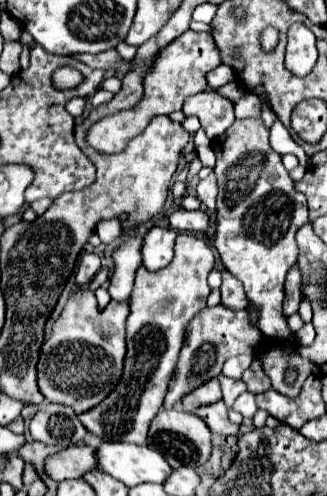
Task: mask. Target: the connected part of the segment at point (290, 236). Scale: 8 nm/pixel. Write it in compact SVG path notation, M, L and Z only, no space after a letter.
M237 119L223 137L213 141L213 151L217 155L215 173L219 183L215 249L219 251L227 271L243 283L249 303L259 309L257 327L263 331L263 335L275 341L285 341L285 337L291 337L291 331L287 327L287 317L283 315L283 283L287 271L297 263L299 257L295 233L309 221L305 195L295 189L293 179L281 163L281 155L271 149L269 131L261 119Z

